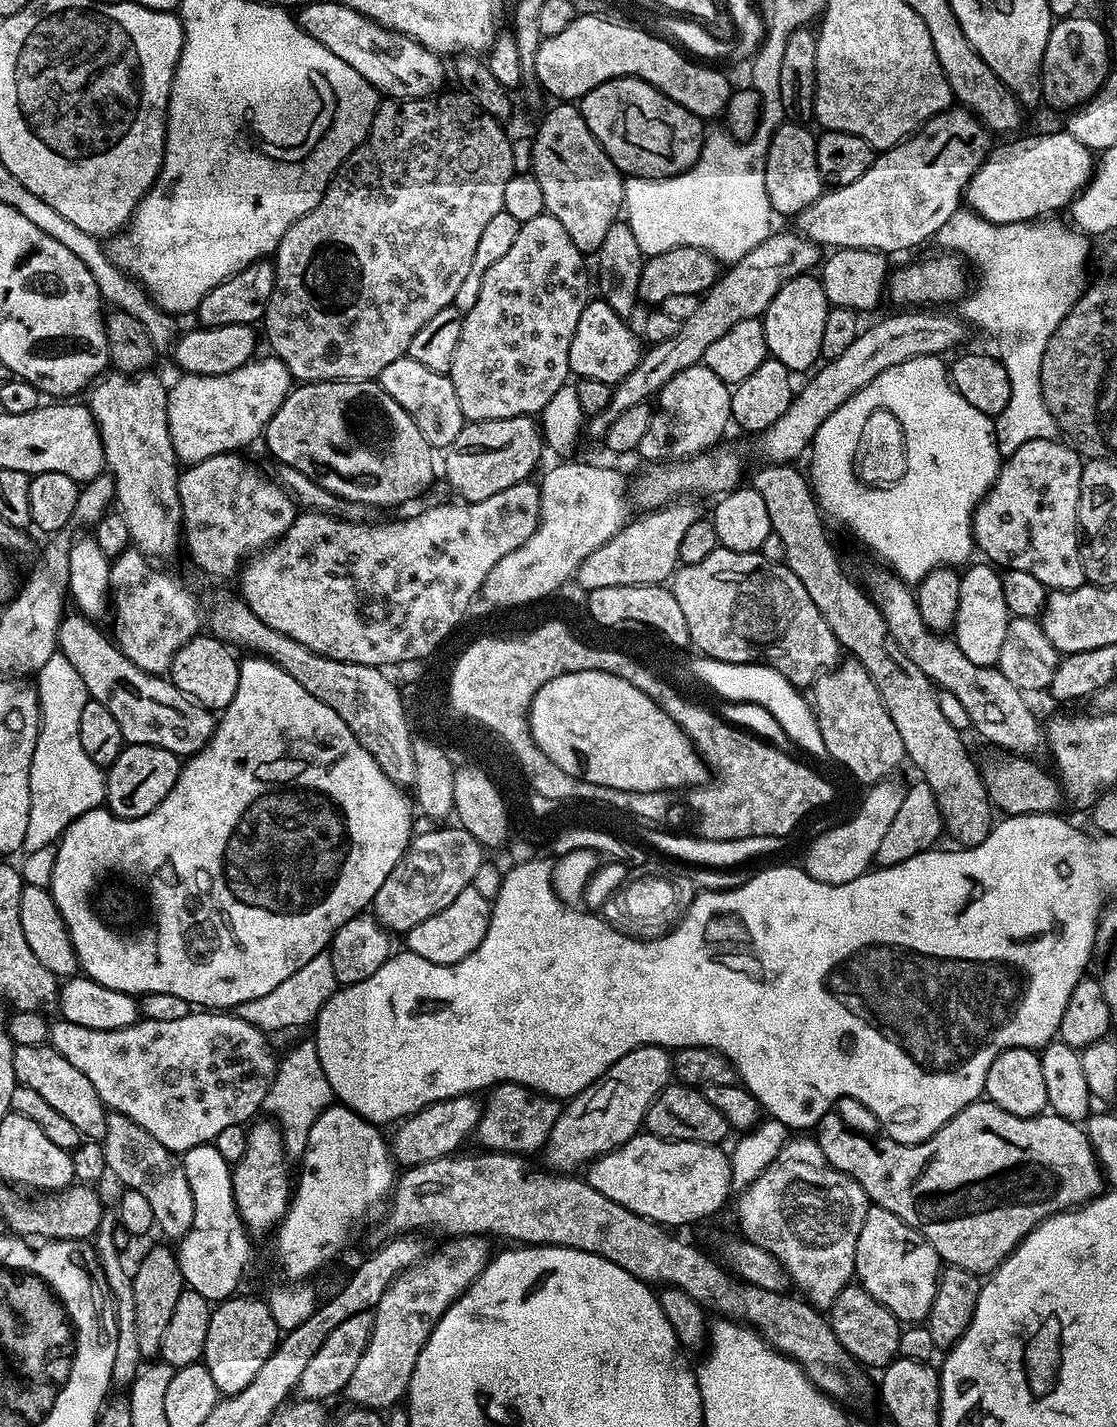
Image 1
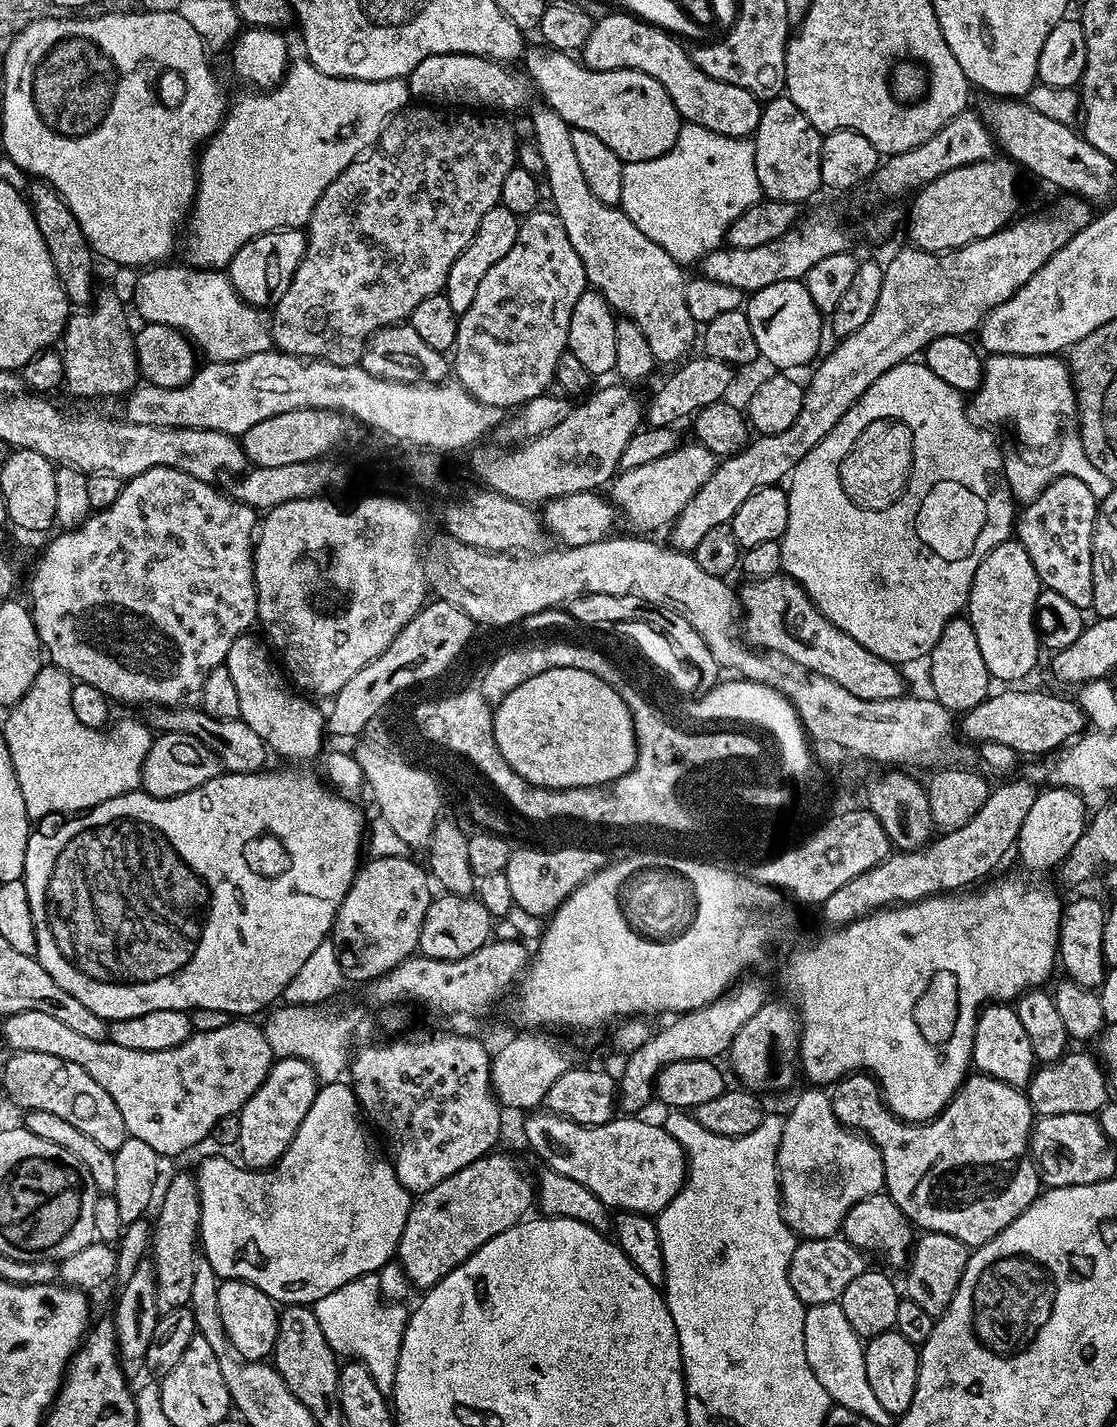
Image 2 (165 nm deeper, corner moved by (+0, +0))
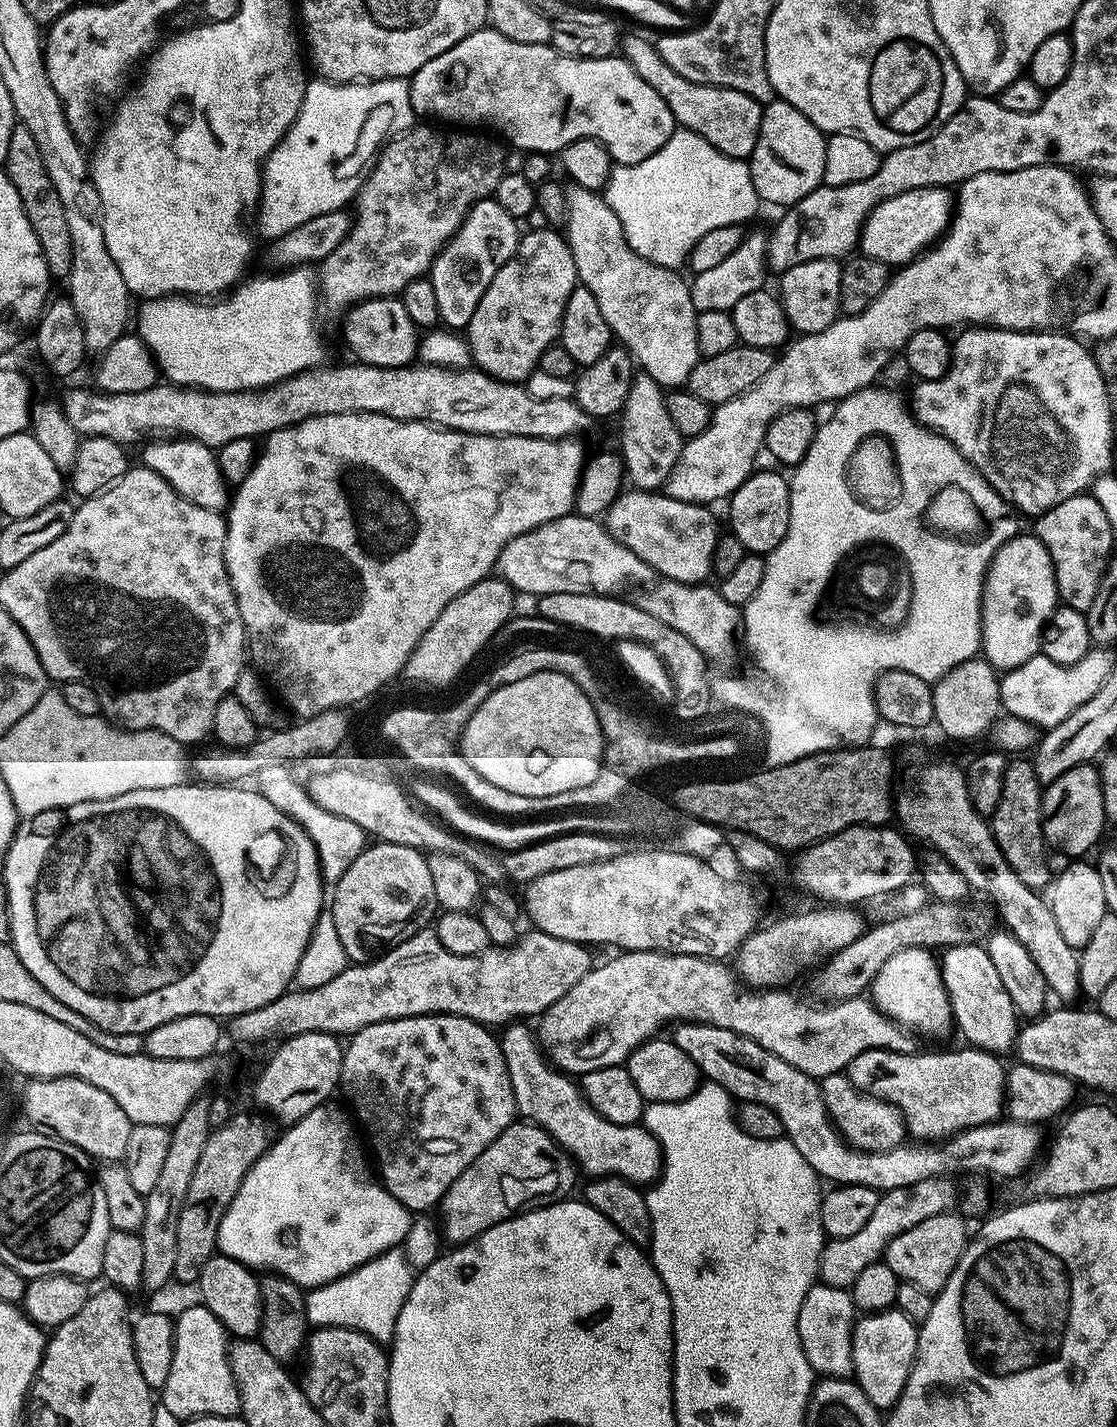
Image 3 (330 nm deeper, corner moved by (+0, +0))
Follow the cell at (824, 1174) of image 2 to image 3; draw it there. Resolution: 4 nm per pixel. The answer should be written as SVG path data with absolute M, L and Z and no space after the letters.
M835 1072L819 1081L820 1093L824 1099L824 1105L828 1111L828 1117L832 1119L832 1123L836 1125L840 1135L852 1145L853 1148L861 1148L863 1152L881 1152L882 1150L890 1150L897 1148L898 1145L905 1143L906 1129L904 1119L899 1108L895 1108L890 1102L874 1098L870 1094L866 1094L862 1090L858 1090L852 1083L848 1081L844 1072Z

